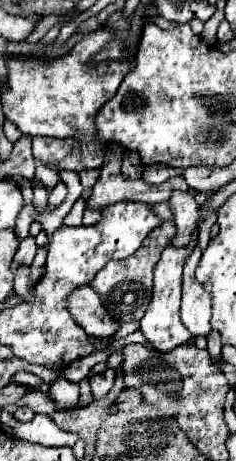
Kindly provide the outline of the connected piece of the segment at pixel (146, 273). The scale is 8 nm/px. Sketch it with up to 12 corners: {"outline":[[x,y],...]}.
{"outline":[[163,222],[127,260],[109,260],[91,288],[119,322],[141,320],[153,268],[175,236]]}

